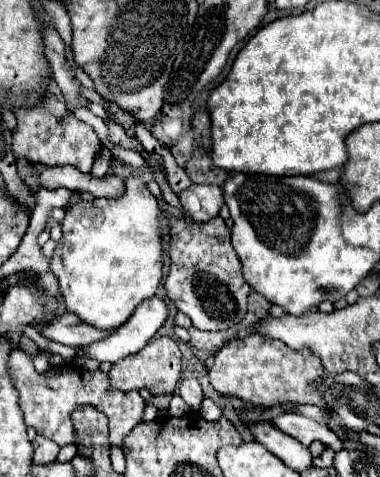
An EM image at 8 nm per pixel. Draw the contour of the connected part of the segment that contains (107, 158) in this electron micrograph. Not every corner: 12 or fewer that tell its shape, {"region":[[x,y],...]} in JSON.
{"region":[[101,148],[91,174],[94,178],[106,175],[111,165],[111,154]]}

